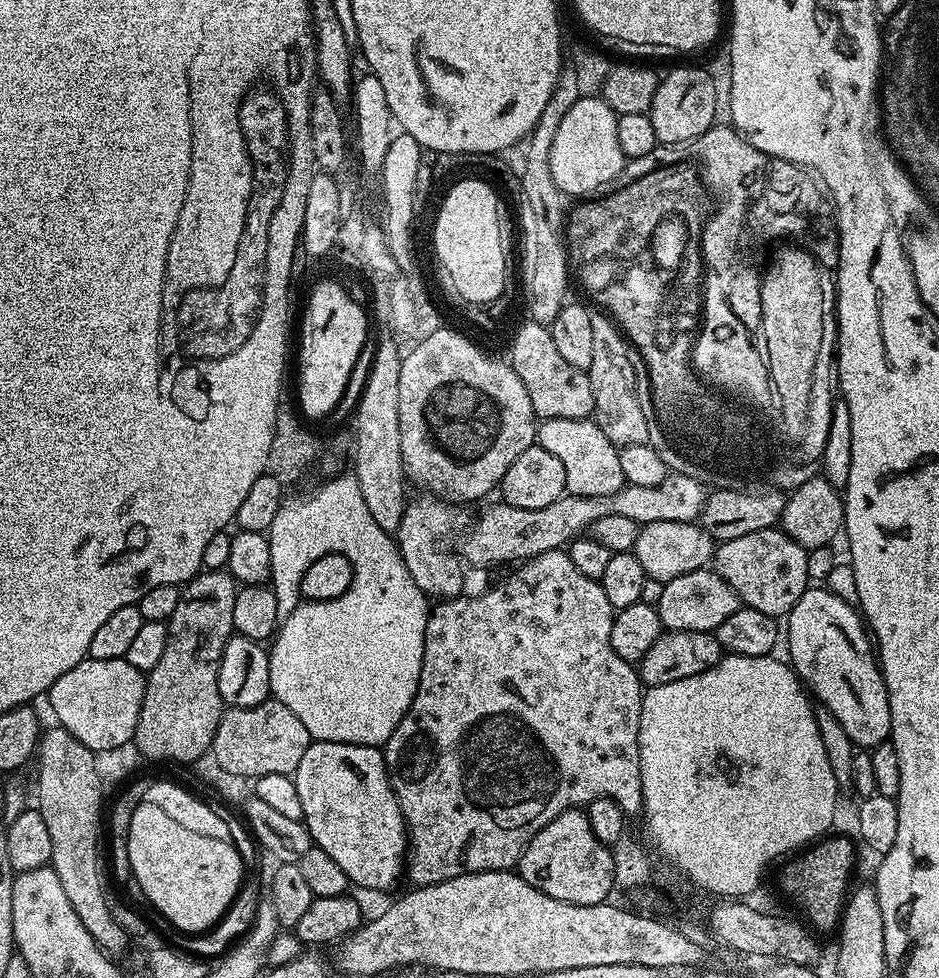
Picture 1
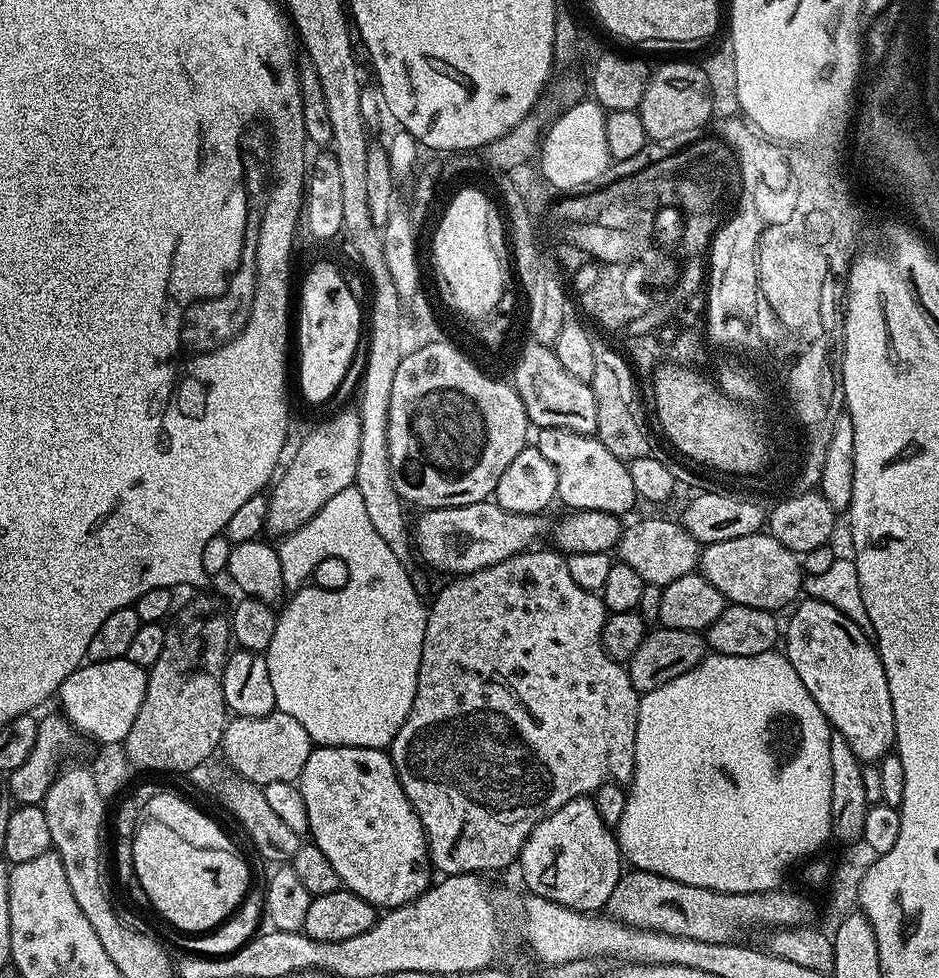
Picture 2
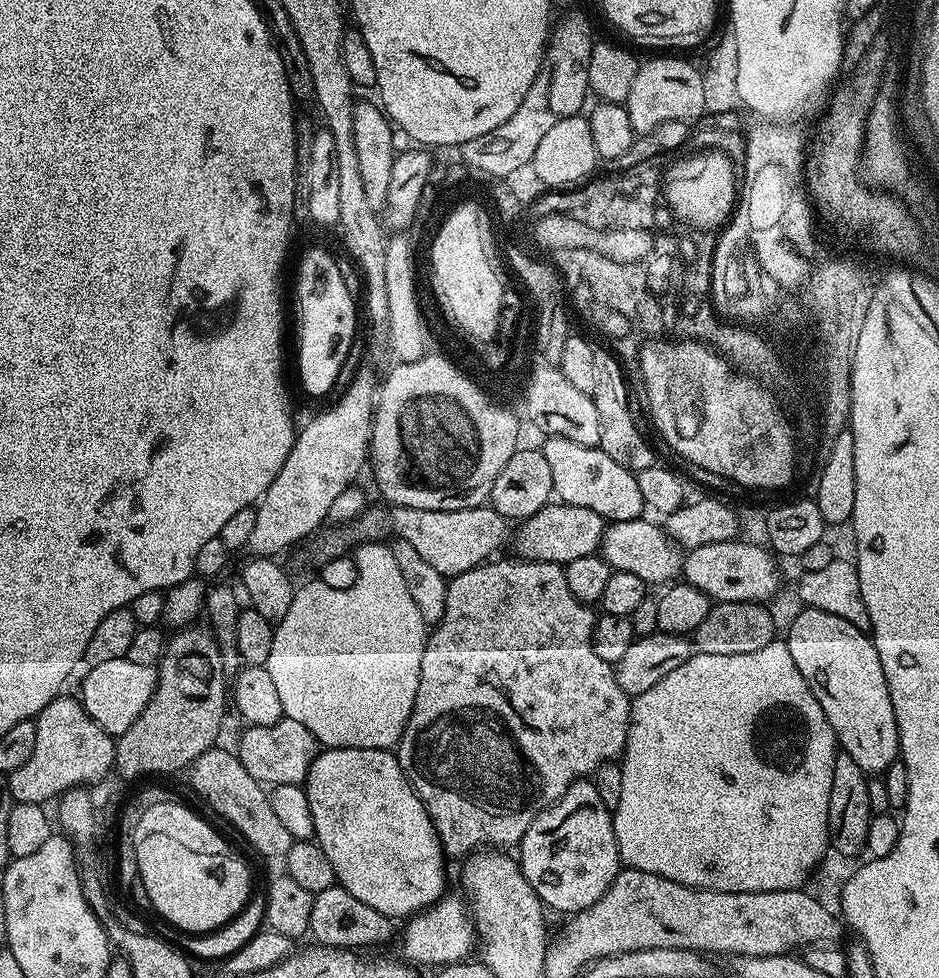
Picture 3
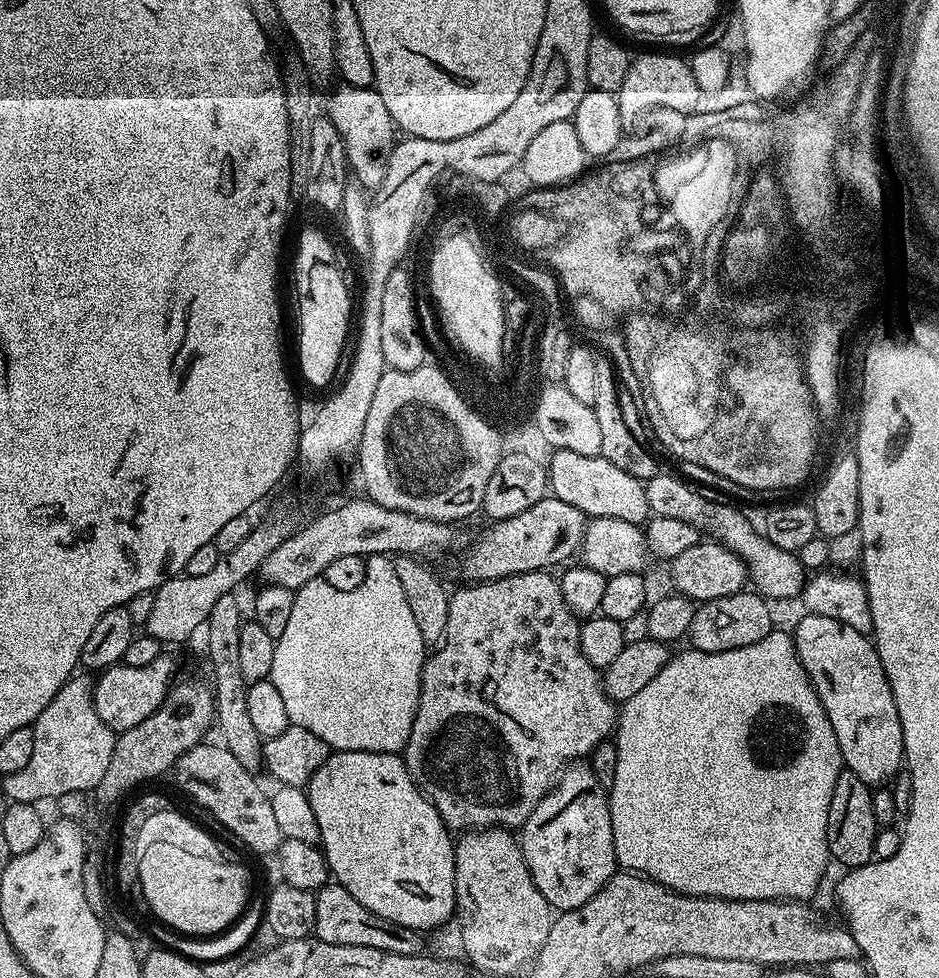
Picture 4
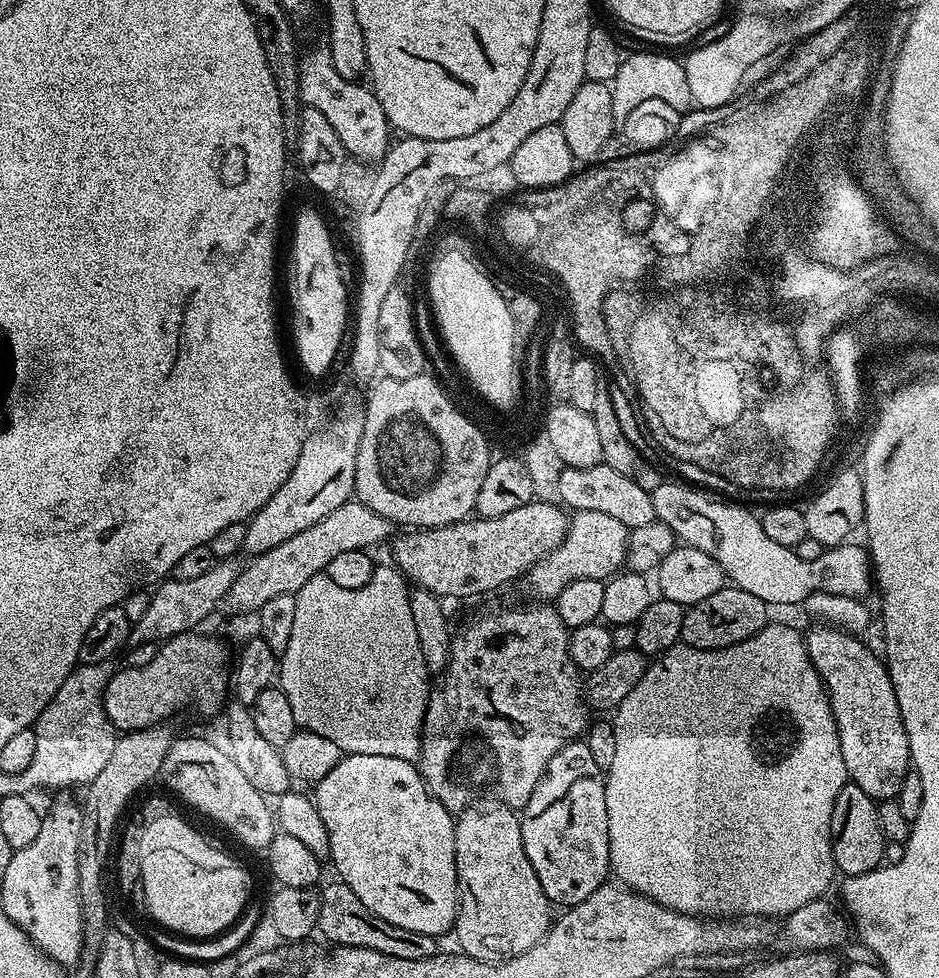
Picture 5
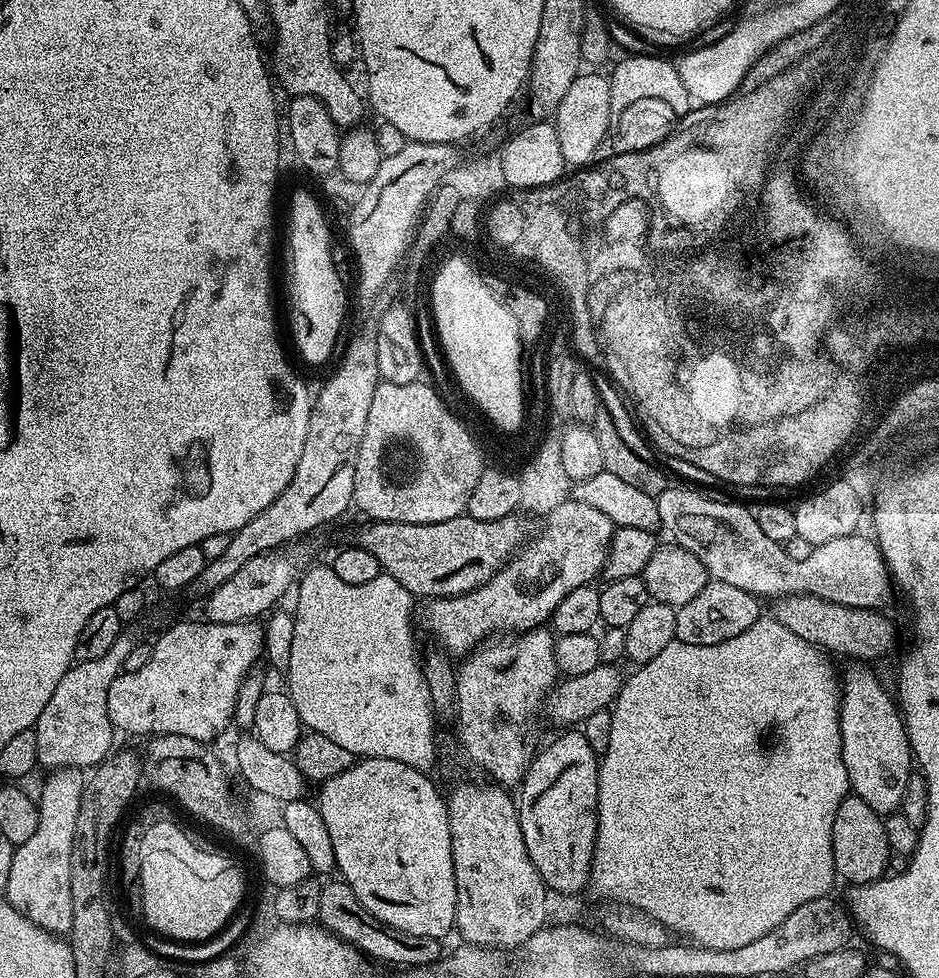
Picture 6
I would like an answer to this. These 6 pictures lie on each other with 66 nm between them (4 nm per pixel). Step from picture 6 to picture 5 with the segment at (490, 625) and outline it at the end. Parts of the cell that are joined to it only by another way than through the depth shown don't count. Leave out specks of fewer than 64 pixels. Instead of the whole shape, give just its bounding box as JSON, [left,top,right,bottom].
[526,510,629,602]

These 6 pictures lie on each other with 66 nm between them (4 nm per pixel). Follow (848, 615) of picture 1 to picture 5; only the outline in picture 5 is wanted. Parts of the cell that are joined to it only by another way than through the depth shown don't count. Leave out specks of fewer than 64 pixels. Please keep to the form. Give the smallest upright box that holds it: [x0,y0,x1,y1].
[804,626,912,801]

